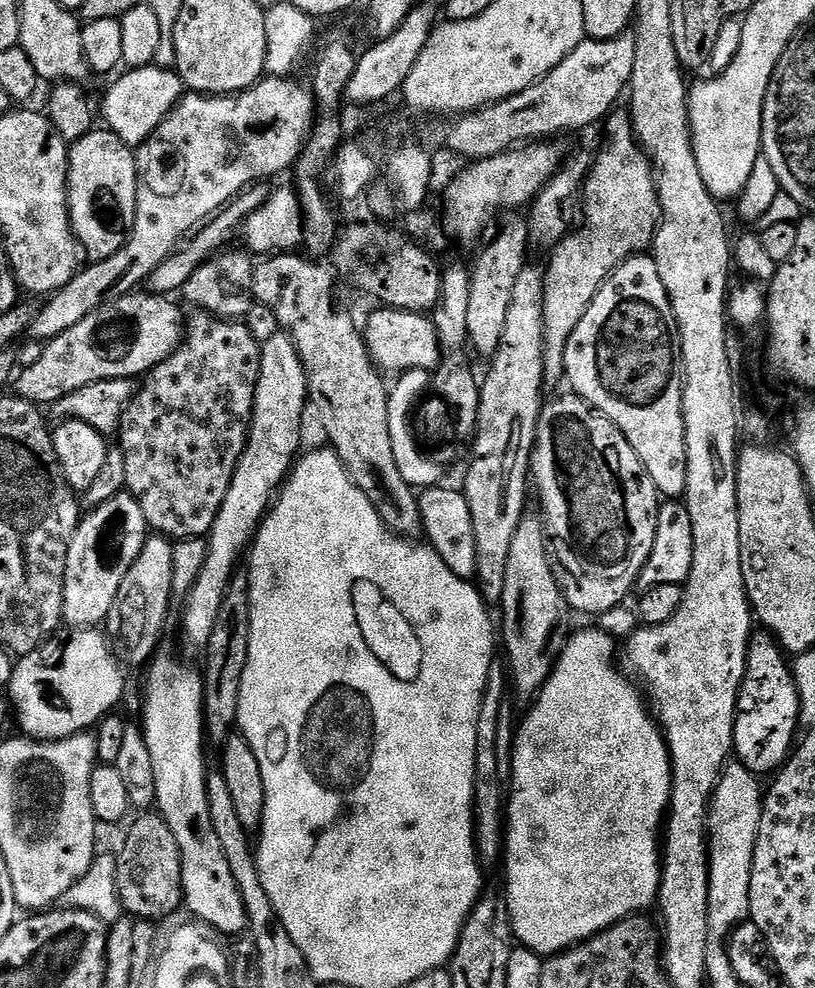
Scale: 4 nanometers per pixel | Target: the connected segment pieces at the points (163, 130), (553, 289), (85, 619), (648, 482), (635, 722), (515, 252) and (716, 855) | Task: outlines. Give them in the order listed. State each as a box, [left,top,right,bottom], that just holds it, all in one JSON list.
[[30,74,318,341],[544,110,660,386],[63,490,150,629],[530,394,662,616],[502,628,672,958],[466,214,528,358],[708,762,765,945]]

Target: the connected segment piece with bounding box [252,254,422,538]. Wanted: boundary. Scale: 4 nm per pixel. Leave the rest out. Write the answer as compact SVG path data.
M272 254L253 267L255 303L270 306L281 329L294 342L308 373L311 407L316 407L328 435L327 443L344 463L352 483L370 498L388 529L397 536L419 537L422 529L418 492L402 478L394 458L394 442L390 442L389 385L384 385L385 377L374 367L361 329L359 332L355 322L332 301L333 273L307 255L296 255L300 254Z

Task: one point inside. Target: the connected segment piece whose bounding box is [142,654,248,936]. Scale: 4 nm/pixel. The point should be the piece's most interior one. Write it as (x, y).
(173, 728)

